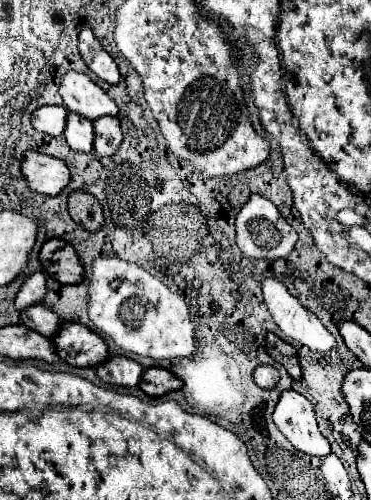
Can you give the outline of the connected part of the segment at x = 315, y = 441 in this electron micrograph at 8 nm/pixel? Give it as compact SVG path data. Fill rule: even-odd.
M285 390L275 406L273 422L279 432L301 452L325 458L331 448L315 422L313 404L295 390Z

